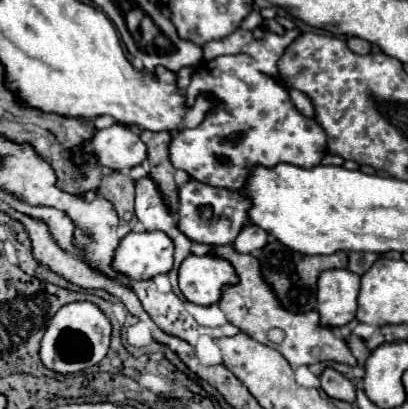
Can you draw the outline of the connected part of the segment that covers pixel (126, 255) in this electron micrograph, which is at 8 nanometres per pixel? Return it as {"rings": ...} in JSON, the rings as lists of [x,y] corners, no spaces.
{"rings":[[[160,232],[126,234],[112,258],[112,268],[132,280],[150,280],[172,268],[174,244]]]}

